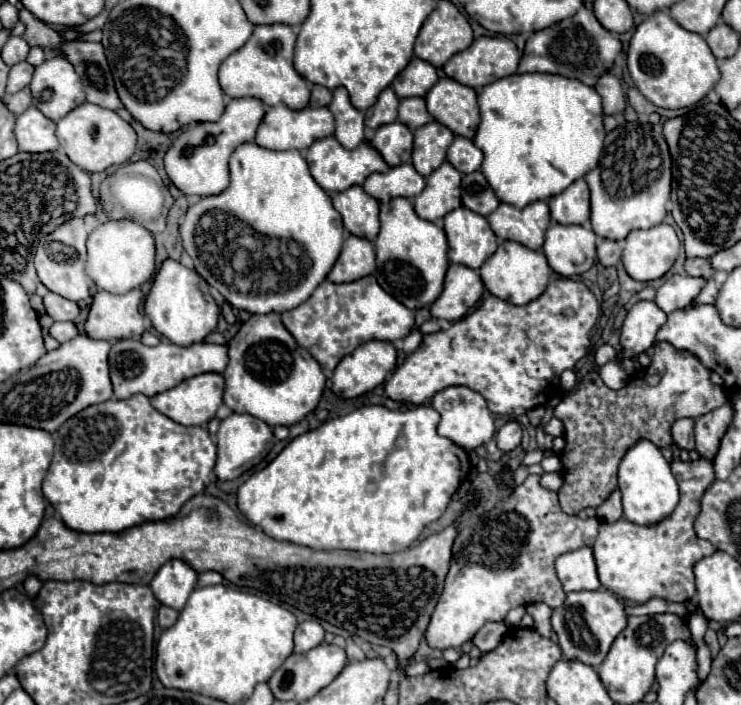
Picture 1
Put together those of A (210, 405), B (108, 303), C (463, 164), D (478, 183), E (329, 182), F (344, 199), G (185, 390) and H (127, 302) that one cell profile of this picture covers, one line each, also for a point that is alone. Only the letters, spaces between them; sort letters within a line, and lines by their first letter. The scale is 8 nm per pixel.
A G
B H
C
D
E
F

